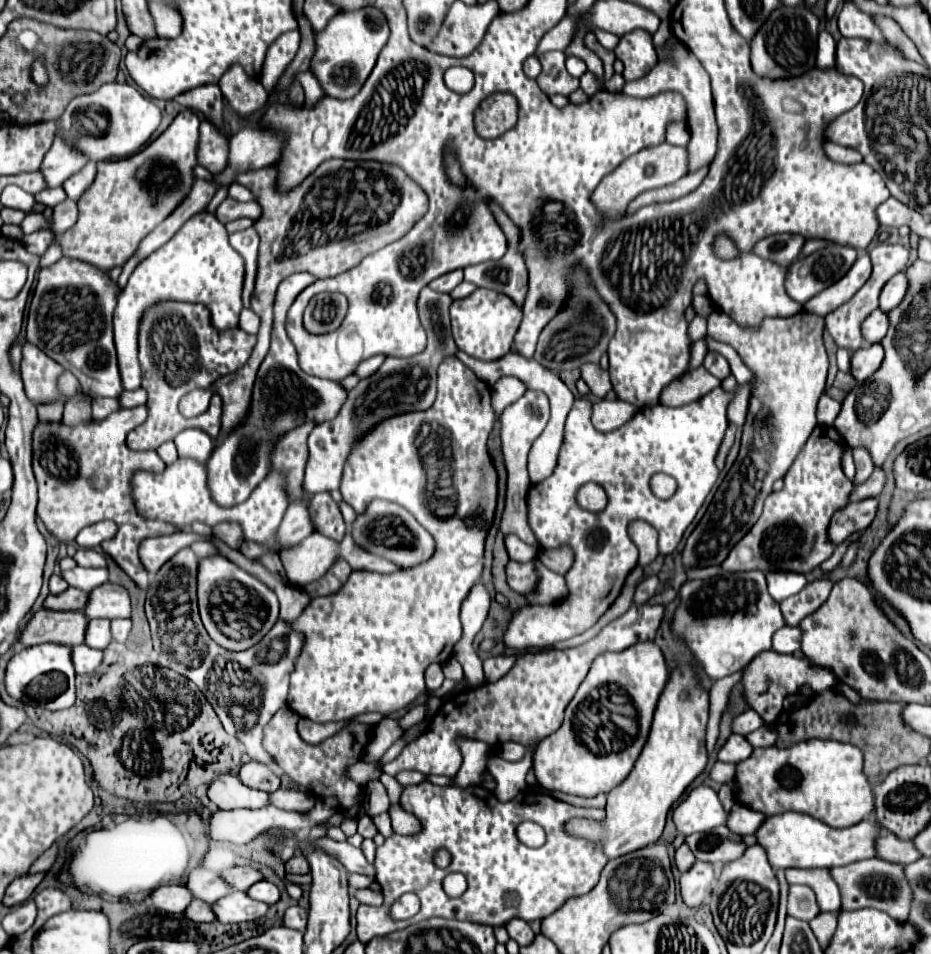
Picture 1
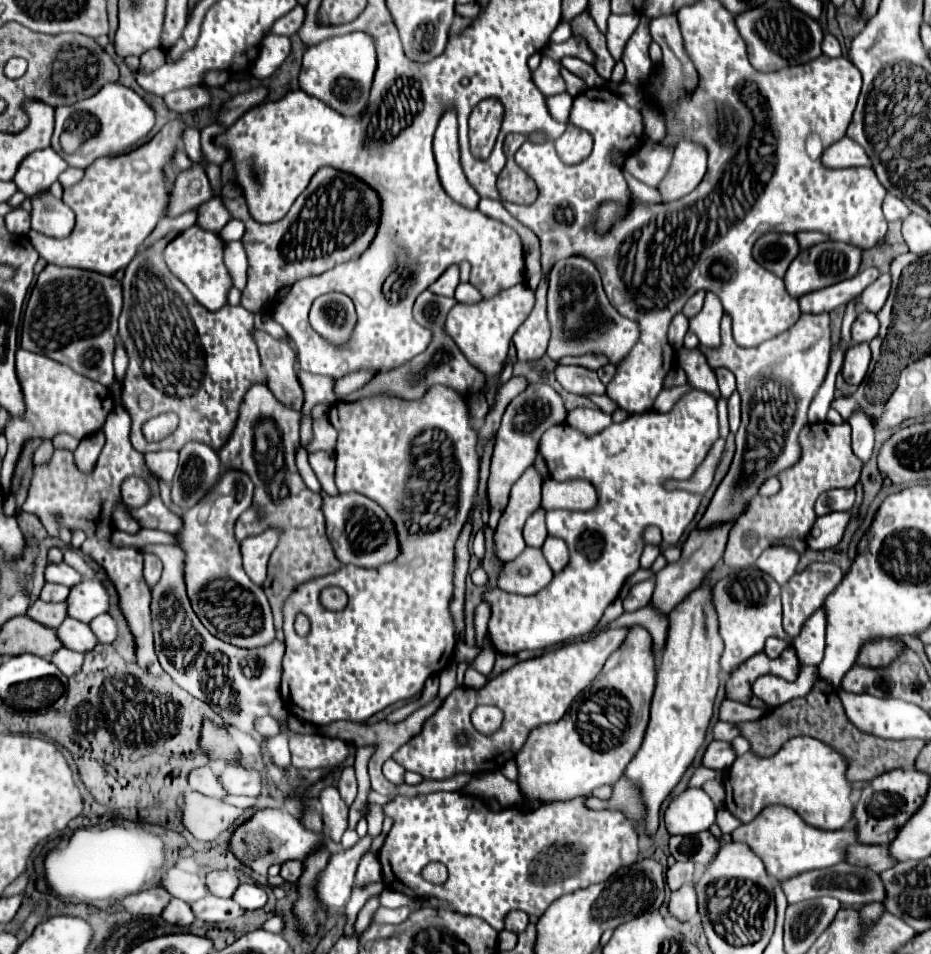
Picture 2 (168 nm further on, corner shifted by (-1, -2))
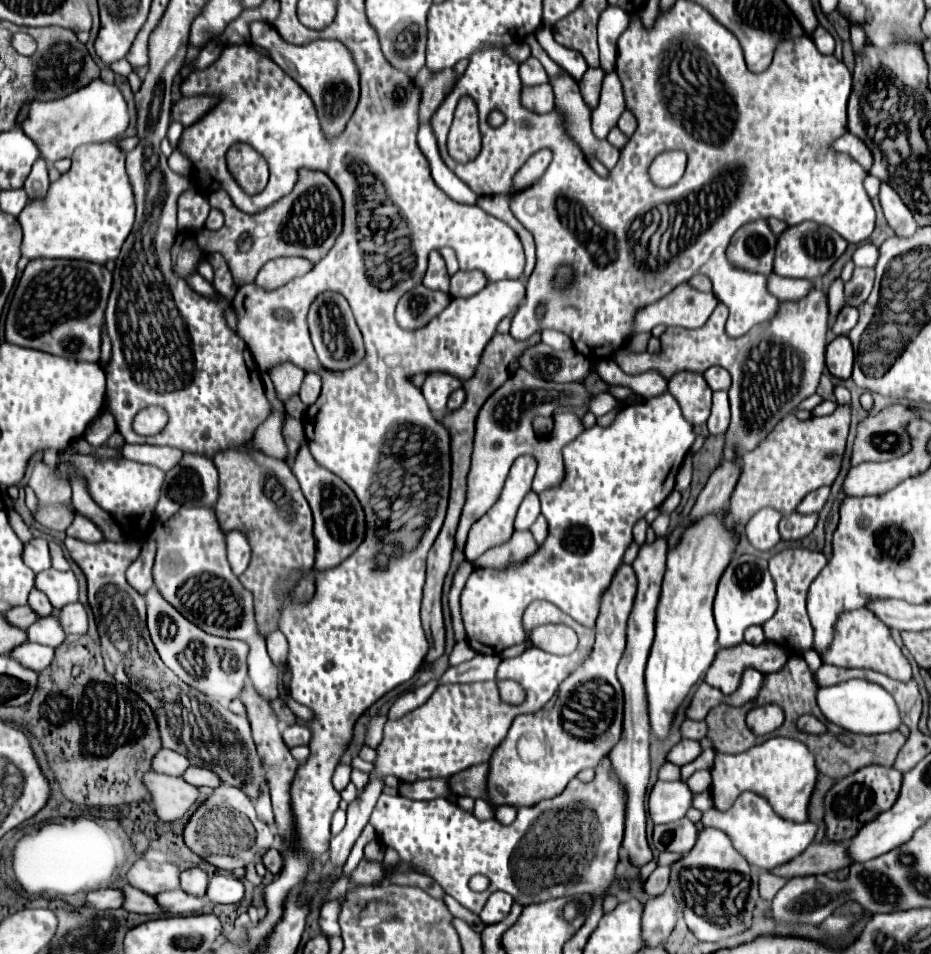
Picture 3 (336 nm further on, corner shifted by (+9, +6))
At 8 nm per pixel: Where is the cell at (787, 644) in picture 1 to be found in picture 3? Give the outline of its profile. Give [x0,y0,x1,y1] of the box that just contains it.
[744,626,764,644]

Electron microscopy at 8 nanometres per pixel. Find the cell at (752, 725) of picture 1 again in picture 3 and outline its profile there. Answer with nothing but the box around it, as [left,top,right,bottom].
[680,720,706,740]

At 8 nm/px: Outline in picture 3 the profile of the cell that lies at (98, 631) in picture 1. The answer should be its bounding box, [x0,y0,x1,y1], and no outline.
[28,612,66,646]

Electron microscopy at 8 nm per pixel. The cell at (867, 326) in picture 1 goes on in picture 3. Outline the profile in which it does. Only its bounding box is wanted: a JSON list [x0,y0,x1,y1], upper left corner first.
[830,306,858,336]

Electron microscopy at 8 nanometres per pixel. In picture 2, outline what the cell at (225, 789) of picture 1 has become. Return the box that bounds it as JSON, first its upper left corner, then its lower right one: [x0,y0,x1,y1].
[188,766,228,800]

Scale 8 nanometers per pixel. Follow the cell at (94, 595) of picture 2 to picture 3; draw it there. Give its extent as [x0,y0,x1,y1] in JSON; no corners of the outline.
[34,568,78,610]

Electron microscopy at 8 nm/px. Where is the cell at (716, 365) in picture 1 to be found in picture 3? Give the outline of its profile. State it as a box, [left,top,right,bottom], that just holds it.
[704,366,730,390]

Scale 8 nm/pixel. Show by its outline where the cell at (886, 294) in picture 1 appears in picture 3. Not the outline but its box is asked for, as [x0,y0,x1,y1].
[844,268,874,306]

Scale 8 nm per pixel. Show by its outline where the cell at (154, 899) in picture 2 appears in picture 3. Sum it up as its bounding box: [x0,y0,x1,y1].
[86,890,122,910]

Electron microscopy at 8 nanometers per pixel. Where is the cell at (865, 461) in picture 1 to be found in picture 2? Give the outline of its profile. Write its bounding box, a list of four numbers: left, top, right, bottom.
[848,412,874,462]

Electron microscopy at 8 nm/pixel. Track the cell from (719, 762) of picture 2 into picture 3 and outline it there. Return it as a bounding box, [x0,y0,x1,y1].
[666,740,702,766]

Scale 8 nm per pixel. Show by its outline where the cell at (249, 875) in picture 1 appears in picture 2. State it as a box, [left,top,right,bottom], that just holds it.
[206,870,240,898]

